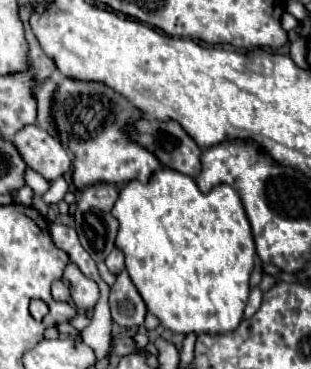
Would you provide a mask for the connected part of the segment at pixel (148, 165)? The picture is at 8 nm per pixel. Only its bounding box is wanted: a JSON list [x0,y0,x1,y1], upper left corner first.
[54,78,160,188]

